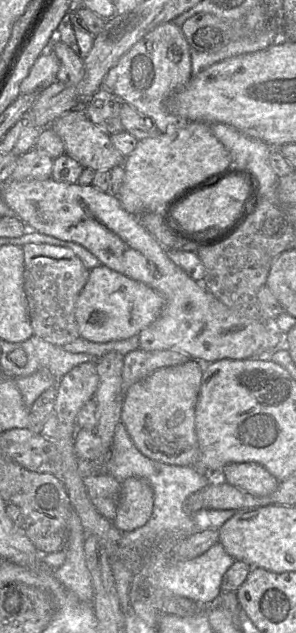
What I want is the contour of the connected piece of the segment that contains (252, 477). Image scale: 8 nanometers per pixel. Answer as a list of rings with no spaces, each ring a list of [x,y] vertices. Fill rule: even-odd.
[[[255,462],[229,463],[219,475],[222,480],[255,496],[272,494],[279,485],[265,467]]]

